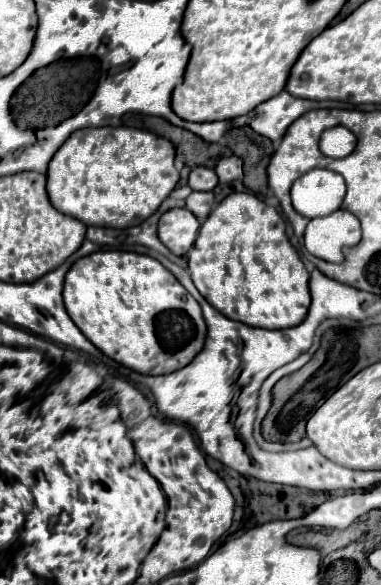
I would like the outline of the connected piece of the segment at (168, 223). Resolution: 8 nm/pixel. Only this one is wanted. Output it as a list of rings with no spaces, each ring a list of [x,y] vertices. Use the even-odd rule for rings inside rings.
[[[185,207],[169,209],[159,219],[159,239],[175,255],[185,255],[191,249],[193,241],[197,239],[197,231],[199,221]]]

